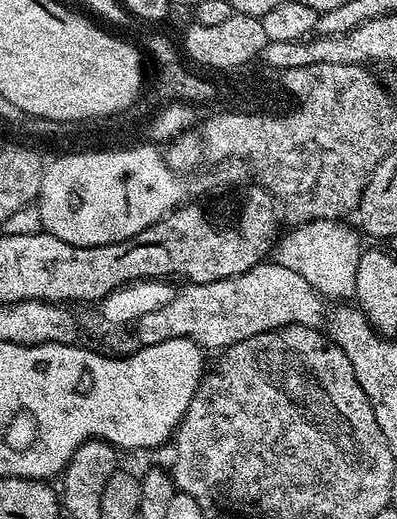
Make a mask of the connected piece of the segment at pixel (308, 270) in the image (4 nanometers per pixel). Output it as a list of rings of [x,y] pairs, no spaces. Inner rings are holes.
[[[346,219],[315,220],[292,227],[287,230],[291,232],[284,231],[280,235],[273,249],[274,259],[305,278],[305,282],[309,282],[309,286],[328,301],[350,301],[357,290],[357,262],[361,247],[360,233],[347,223]]]

